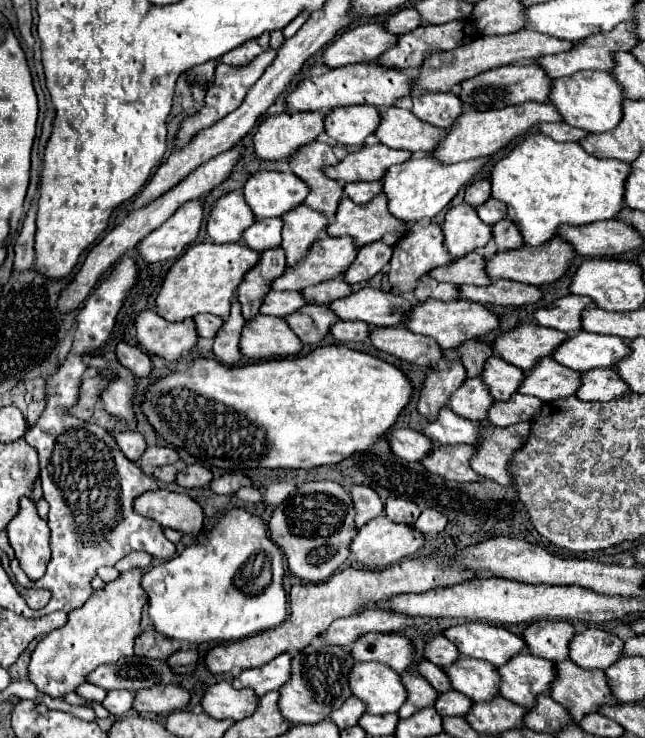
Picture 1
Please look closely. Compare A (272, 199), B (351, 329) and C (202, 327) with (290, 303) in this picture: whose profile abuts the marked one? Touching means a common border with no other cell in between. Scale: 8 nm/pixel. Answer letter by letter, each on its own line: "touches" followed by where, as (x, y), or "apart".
A: apart
B: apart
C: apart

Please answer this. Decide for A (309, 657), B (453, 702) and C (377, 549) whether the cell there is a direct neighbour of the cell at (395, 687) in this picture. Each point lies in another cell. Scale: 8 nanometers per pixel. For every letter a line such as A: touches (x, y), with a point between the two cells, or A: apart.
A: touches (347, 679)
B: apart
C: apart

